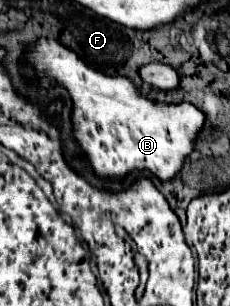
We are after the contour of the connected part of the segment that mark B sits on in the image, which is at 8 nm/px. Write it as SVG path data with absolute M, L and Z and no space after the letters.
M38 39L36 43L32 43L30 49L24 53L24 61L30 61L36 67L42 87L60 85L70 93L72 103L74 103L74 113L72 113L74 137L76 137L76 143L80 145L80 149L86 151L98 177L122 179L128 171L146 167L158 179L166 181L166 179L172 179L182 169L182 163L184 163L186 155L192 151L194 139L206 119L200 109L196 109L190 103L180 103L180 105L154 103L154 101L142 97L130 79L108 77L108 75L88 67L82 59L78 59L78 55L74 55L74 51L70 51L68 47L64 47L62 43L58 43L54 39Z

